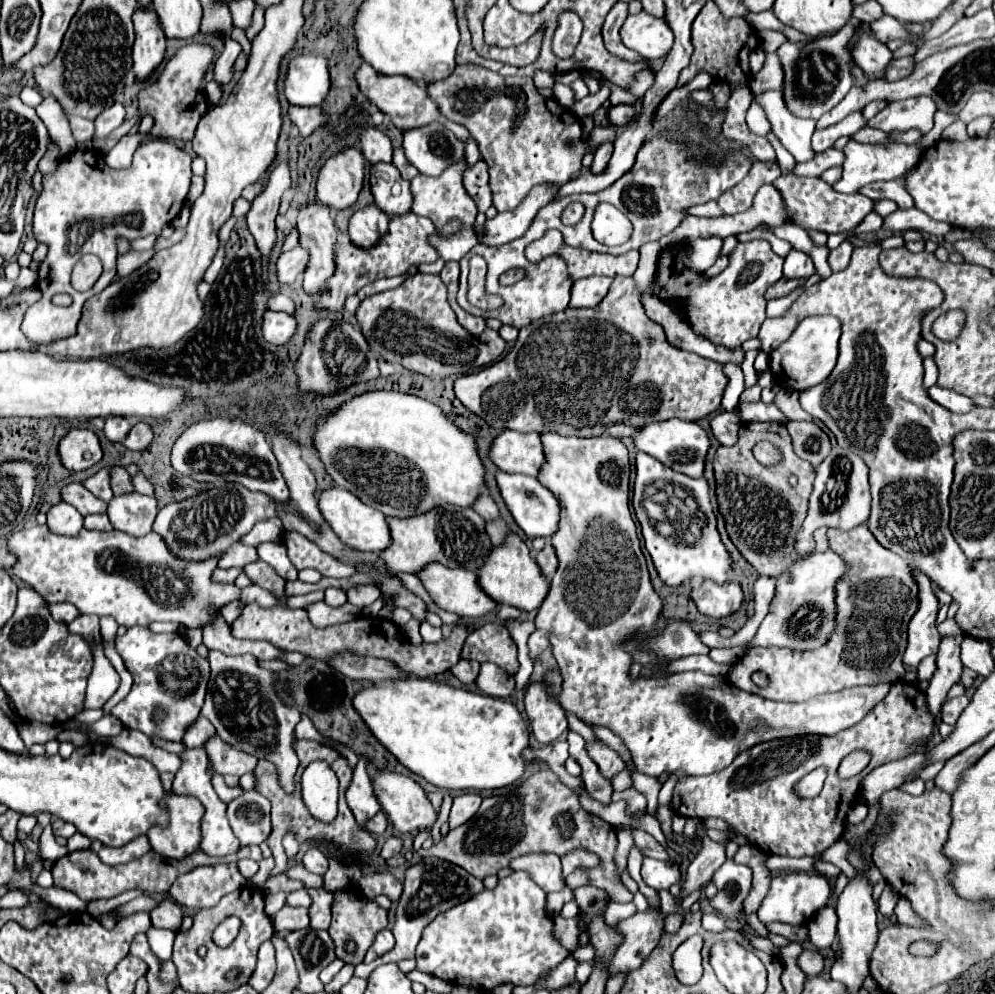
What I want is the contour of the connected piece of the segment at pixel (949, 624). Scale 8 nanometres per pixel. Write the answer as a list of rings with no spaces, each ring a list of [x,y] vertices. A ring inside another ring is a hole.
[[[946,619],[944,622],[938,624],[937,629],[942,637],[964,635],[953,619]]]

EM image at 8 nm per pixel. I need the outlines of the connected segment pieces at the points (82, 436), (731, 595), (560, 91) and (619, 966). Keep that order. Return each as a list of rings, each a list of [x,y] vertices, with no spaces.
[[[72,429],[58,447],[64,467],[72,471],[84,471],[102,459],[102,447],[94,431]]]
[[[704,581],[700,589],[692,591],[692,599],[700,613],[716,619],[736,613],[744,603],[740,585],[732,581],[728,585],[716,585],[714,581]]]
[[[554,83],[554,97],[556,101],[560,101],[560,105],[572,109],[576,105],[576,97],[574,97],[574,91],[568,87],[568,85],[562,85],[562,83]]]
[[[656,907],[620,921],[618,929],[624,935],[624,943],[618,947],[610,963],[610,973],[640,967],[644,957],[648,957],[648,953],[652,953],[660,941],[660,935],[664,933],[664,919],[666,913]]]

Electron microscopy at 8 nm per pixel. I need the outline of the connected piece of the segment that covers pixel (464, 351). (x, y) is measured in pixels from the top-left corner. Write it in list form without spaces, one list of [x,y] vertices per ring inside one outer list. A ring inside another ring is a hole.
[[[414,275],[400,287],[366,297],[358,309],[356,319],[368,345],[390,363],[400,363],[402,367],[416,371],[426,377],[452,377],[476,373],[482,367],[494,363],[504,353],[506,341],[498,331],[484,329],[482,341],[466,335],[466,331],[456,321],[456,315],[446,299],[446,285],[438,275]]]

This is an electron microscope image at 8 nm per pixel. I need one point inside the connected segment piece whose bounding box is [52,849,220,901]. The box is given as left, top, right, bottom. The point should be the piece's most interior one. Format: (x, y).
(82, 872)

